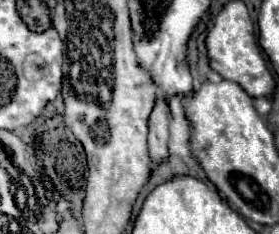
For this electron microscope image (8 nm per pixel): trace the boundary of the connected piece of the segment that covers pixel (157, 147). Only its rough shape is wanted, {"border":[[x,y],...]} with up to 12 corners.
{"border":[[157,97],[149,117],[149,155],[153,165],[169,159],[167,103]]}

